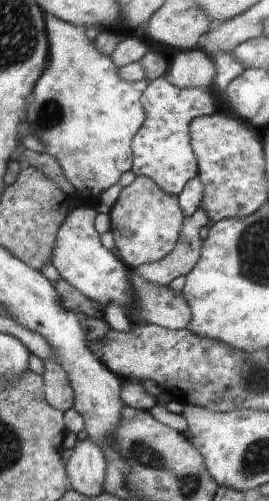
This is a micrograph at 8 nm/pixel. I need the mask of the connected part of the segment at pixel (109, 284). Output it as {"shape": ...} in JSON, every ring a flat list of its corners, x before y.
{"shape":[[79,204,72,210,67,221,59,229,51,264,61,278,71,283,86,297,98,301,104,308,107,307,108,301,115,301,129,314,127,309,132,304,132,288,131,282,128,282,128,270,110,250,106,250,100,244,100,236,94,230,96,216,96,210,84,204]]}

